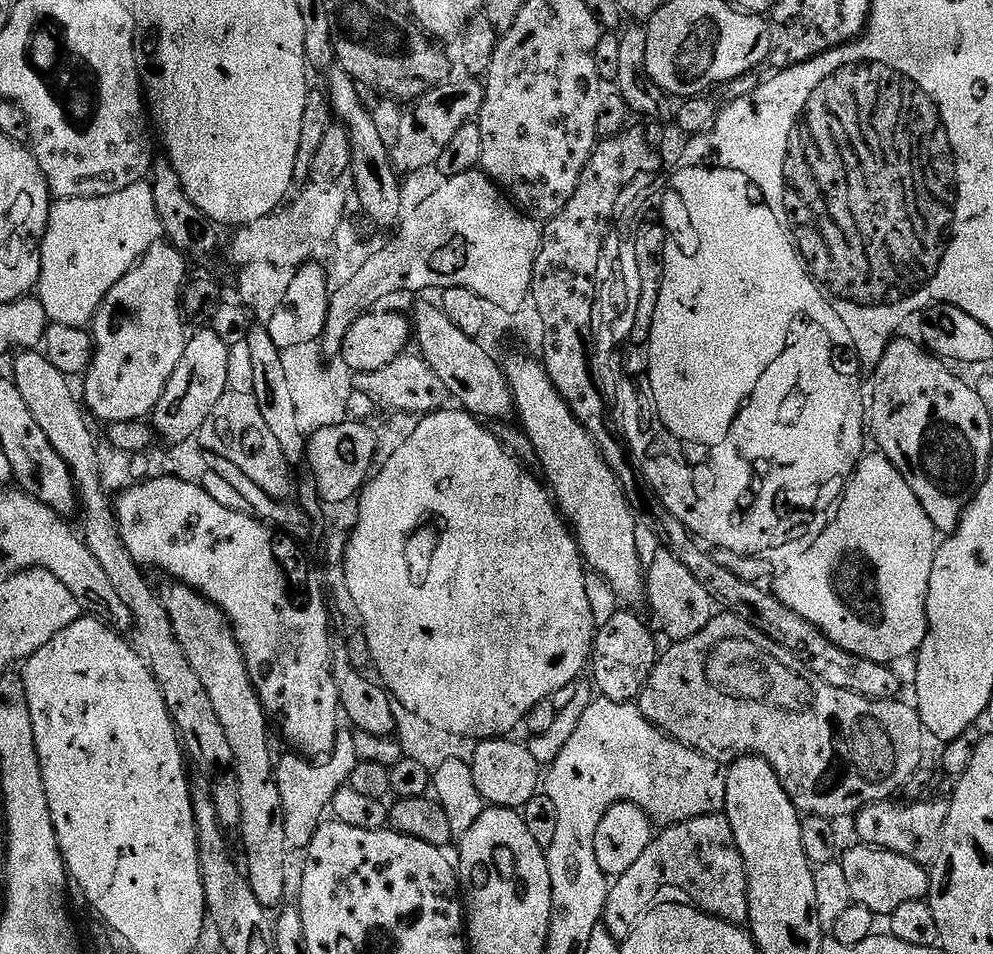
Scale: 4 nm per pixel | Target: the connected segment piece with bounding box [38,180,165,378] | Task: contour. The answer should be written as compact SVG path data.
M139 180L118 194L91 196L90 198L57 199L48 209L48 225L44 237L40 239L40 283L38 298L42 302L49 323L45 330L42 351L49 362L58 366L62 374L69 378L79 377L92 365L94 345L91 331L85 330L100 304L114 290L116 283L126 275L152 247L161 243L165 235L163 222L158 216L154 202L154 190L148 180Z

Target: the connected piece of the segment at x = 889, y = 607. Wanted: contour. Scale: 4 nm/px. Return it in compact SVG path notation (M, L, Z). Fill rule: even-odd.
M883 458L882 460L863 460L860 464L860 472L852 479L852 488L848 488L848 496L844 496L844 508L840 508L840 516L827 528L816 546L812 546L812 553L804 556L801 564L794 566L794 571L785 580L780 580L780 596L785 596L784 603L787 608L794 610L794 614L802 614L806 622L818 626L830 642L842 646L850 654L858 654L862 658L870 658L870 662L878 662L889 666L895 665L895 660L904 660L915 657L928 636L928 587L930 586L930 570L934 570L934 558L938 547L938 533L935 526L926 518L926 510L922 510L922 502L910 490L906 478L895 466Z

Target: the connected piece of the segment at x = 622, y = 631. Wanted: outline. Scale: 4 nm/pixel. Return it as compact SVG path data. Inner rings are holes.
M618 610L610 622L597 627L596 641L592 643L590 676L592 672L596 679L595 691L610 702L626 704L635 701L646 686L658 659L658 648L656 652L656 640L651 630L644 625L642 617L632 612L635 611Z

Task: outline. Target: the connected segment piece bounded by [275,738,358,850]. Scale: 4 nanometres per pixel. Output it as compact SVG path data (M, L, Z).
M340 738L323 762L313 762L299 754L287 755L275 761L278 794L282 794L282 814L286 814L286 842L289 849L307 850L310 842L314 842L314 834L318 834L318 826L324 823L326 813L331 809L334 794L352 779L358 762L356 751L350 738Z

